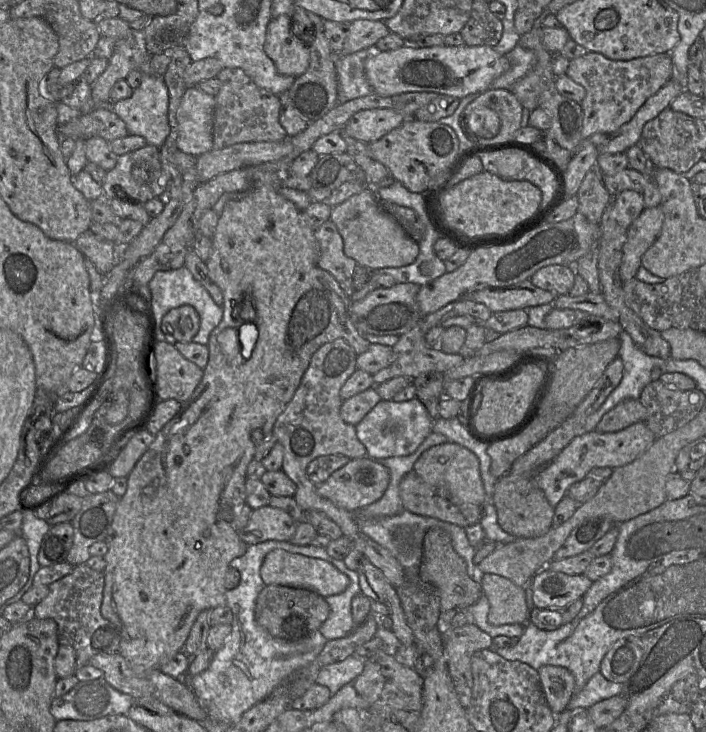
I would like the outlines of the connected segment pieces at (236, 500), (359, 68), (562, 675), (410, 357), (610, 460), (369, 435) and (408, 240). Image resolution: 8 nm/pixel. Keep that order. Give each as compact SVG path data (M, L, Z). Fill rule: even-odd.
M262 163L262 164L252 166L252 167L247 167L247 168L249 168L250 172L252 173L254 185L252 186L252 188L250 190L241 194L242 195L241 197L229 200L224 205L224 207L219 215L219 220L218 220L215 232L211 238L211 241L212 241L211 254L210 254L208 260L205 262L211 280L219 287L219 289L221 290L222 295L223 295L223 305L222 305L223 317L222 317L222 320L220 321L220 323L218 324L218 326L216 328L214 328L212 330L212 332L210 333L209 341L207 344L208 350L209 350L209 358L208 358L206 367L203 369L203 377L202 377L200 383L198 384L198 386L196 387L195 391L193 392L192 396L186 402L181 403L181 407L180 407L178 413L155 435L155 440L153 441L153 443L149 446L147 451L141 456L141 458L138 460L138 462L134 466L133 470L127 476L127 490L126 490L125 494L118 501L110 529L109 529L108 534L105 539L105 543L107 545L107 552L103 556L106 565L105 565L105 569L103 571L104 587L103 587L103 598L102 598L100 611L101 611L101 615L105 619L110 621L114 625L116 630L118 631L118 633L120 635L120 648L119 648L118 653L121 654L126 659L126 661L129 663L129 665L133 668L133 670L135 672L146 672L146 671L152 670L152 669L158 669L161 665L163 665L168 660L170 660L172 657L174 657L178 652L183 651L184 644L187 640L190 630L191 630L196 618L198 617L198 615L204 610L211 610L213 608L226 605L225 593L227 590L225 588L225 582L224 582L225 574L227 572L227 569L230 567L229 566L230 562L234 558L244 555L247 550L247 547L248 547L248 545L240 539L238 532L232 527L232 520L234 518L234 514L245 503L245 481L247 479L247 467L248 467L249 463L254 459L254 454L255 454L257 445L259 443L261 443L263 441L263 439L265 439L265 437L271 436L272 429L273 429L276 419L285 410L285 408L287 407L287 405L293 398L295 391L297 390L297 388L301 382L301 379L309 366L309 363L310 363L310 360L311 360L311 357L313 356L313 354L322 345L332 342L338 338L344 339L352 347L352 349L354 350L354 352L357 356L359 356L360 354L367 351L367 349L369 348L369 345L370 345L370 343L366 339L364 339L363 336L356 330L356 328L354 327L353 323L350 320L350 316L349 316L350 304L351 304L350 297L348 297L345 294L345 292L341 289L341 287L339 286L336 279L329 272L325 271L324 269L321 269L318 266L318 259L320 257L320 247L319 247L319 243L315 237L315 230L310 226L309 220L308 220L306 214L304 213L304 211L299 210L293 202L289 201L288 199L286 199L279 193L279 188L281 187L281 181L282 181L284 173L282 173L279 170L279 167L276 163ZM230 293L236 293L236 296L234 296L234 305L239 306L238 312L234 313L234 310L233 310L233 314L232 314L231 305L229 303L229 297L231 296ZM239 312L241 313L241 315L243 315L243 314L247 315L247 323L252 322L256 325L257 330L258 330L258 339L257 339L256 345L254 347L254 350L253 350L253 353L252 353L252 356L250 357L250 359L248 359L248 360L244 359L244 362L242 364L240 364L240 366L232 367L221 351L221 348L218 343L218 335L226 328L234 328L234 327L229 326L229 319L238 318Z
M373 48L349 55L335 55L339 104L373 92L364 71L364 62L371 53Z
M554 665L542 666L538 674L551 710L556 715L562 713L575 694L573 674L564 667Z
M451 302L441 309L423 316L423 318L407 333L401 335L396 345L392 347L392 362L384 369L372 375L374 385L380 385L395 377L405 377L414 380L421 374L428 372L439 372L445 374L447 371L457 367L464 361L464 357L460 354L446 354L440 350L434 350L428 347L425 335L433 327L439 326L442 322L450 317L455 316L455 303Z
M638 422L618 432L584 432L575 437L547 466L535 474L536 485L555 508L574 483L583 480L594 468L625 466L639 458L656 440L646 422Z
M416 397L399 403L381 400L355 425L355 431L358 440L366 449L367 456L373 459L386 459L413 454L433 432L433 422L423 403Z
M366 187L344 202L333 206L330 220L343 239L344 254L369 270L406 266L413 263L418 256L418 243L381 208L374 187Z

